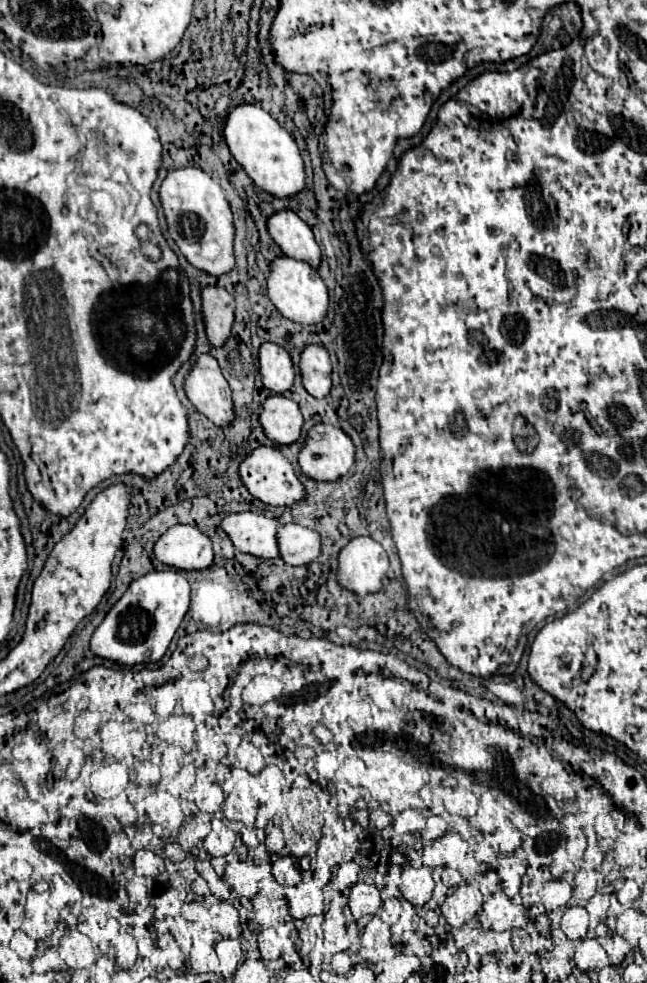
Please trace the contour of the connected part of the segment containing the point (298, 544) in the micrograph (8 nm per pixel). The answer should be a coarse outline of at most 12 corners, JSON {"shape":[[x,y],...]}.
{"shape":[[297,523],[279,527],[281,559],[309,565],[321,555],[317,531]]}

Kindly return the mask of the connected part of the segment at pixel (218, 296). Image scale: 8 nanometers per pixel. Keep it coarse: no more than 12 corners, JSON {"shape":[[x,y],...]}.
{"shape":[[205,287],[203,315],[211,347],[227,343],[235,299]]}

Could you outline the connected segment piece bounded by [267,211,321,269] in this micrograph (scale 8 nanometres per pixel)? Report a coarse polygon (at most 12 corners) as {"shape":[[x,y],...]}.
{"shape":[[293,211],[267,221],[287,257],[321,265],[311,227]]}

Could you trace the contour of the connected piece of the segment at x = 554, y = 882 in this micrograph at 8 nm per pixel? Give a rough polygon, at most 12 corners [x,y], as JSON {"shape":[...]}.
{"shape":[[563,879],[544,883],[541,898],[547,909],[569,907],[573,888]]}

